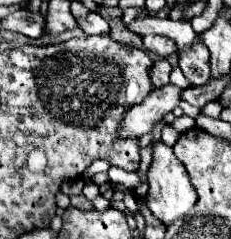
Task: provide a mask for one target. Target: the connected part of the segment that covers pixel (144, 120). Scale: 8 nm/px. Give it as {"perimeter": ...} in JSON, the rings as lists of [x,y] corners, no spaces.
{"perimeter":[[[167,83],[159,89],[153,89],[143,103],[131,107],[119,127],[121,137],[143,137],[151,131],[153,123],[163,119],[167,111],[173,111],[181,103],[181,87]]]}

